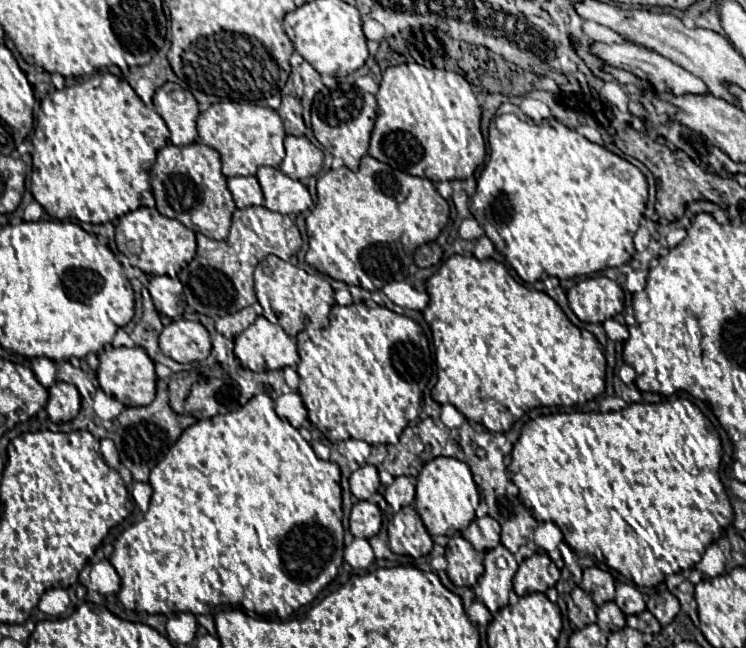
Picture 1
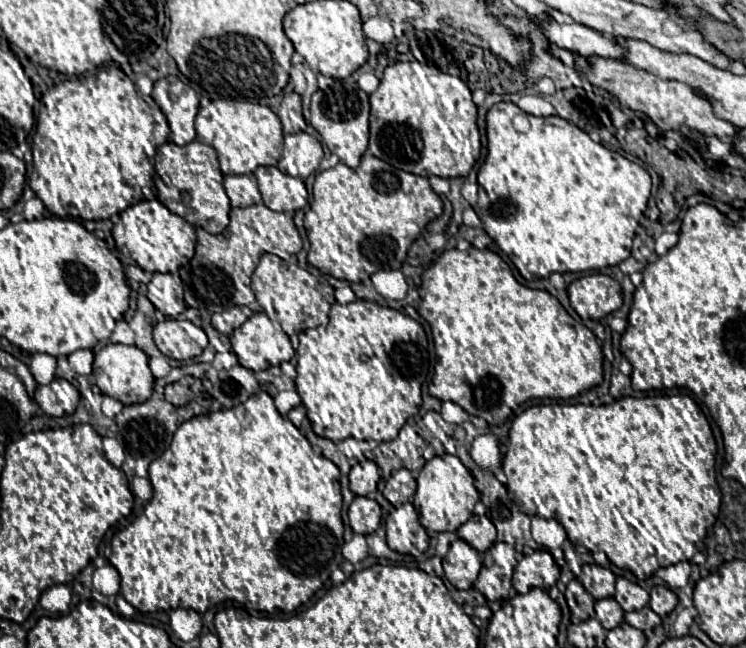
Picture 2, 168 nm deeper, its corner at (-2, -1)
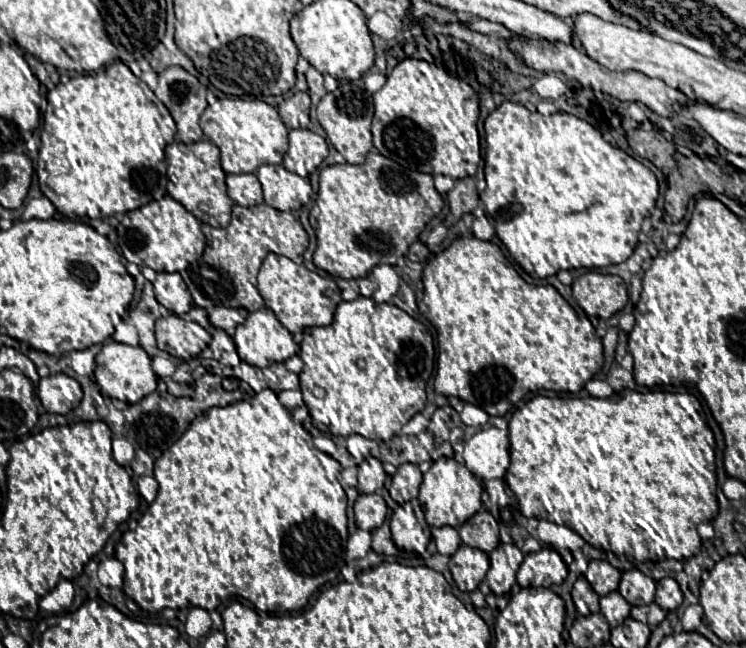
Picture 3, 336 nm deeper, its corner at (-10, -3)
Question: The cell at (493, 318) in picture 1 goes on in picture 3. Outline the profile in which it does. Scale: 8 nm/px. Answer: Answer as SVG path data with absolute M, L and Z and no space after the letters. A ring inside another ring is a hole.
M472 235L456 239L426 263L422 281L424 297L418 301L418 309L438 331L438 373L434 389L444 397L458 397L492 417L504 417L528 393L542 389L578 393L602 369L602 339L588 318L578 316L552 285L528 285L500 247L490 241L480 241Z

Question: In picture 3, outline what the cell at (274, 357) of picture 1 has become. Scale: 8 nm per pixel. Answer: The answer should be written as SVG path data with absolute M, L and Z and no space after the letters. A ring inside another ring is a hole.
M270 309L250 313L246 323L236 327L234 343L240 359L260 369L272 363L284 363L288 357L300 351L290 331Z

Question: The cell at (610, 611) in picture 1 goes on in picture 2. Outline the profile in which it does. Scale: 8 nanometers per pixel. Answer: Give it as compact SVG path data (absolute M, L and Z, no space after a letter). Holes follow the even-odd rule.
M612 597L596 601L596 617L604 629L614 629L624 621L624 611Z

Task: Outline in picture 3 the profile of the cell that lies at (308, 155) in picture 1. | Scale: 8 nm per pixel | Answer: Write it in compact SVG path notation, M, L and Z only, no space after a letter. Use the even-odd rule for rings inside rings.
M296 129L290 131L290 149L286 151L282 165L292 173L308 177L322 165L326 157L328 145L320 135L308 129Z

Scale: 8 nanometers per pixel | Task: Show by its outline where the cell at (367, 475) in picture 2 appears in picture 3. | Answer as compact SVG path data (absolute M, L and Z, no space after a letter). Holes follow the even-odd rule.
M366 457L358 465L358 491L360 493L376 493L384 487L386 473L383 463L374 457Z

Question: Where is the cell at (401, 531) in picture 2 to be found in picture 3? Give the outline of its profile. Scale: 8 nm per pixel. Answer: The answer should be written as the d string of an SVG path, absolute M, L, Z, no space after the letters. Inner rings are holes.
M412 499L400 505L392 513L390 529L392 529L392 539L398 549L420 553L420 555L426 553L426 547L430 543L430 527L424 521L424 511L418 499Z

